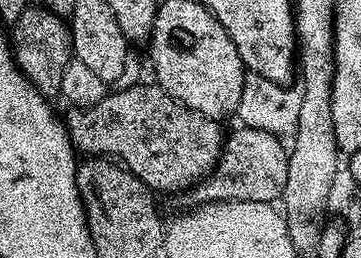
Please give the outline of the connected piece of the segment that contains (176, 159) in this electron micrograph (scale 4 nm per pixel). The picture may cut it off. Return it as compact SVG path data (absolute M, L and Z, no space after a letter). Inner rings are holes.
M155 83L132 85L129 89L118 90L117 93L116 90L110 91L104 96L102 103L94 103L94 107L85 109L72 107L67 111L68 134L77 154L115 161L157 194L176 193L179 189L188 191L193 185L203 181L220 162L220 153L226 140L225 130L220 130L219 120L194 111L181 101L175 101L165 89L161 89Z

